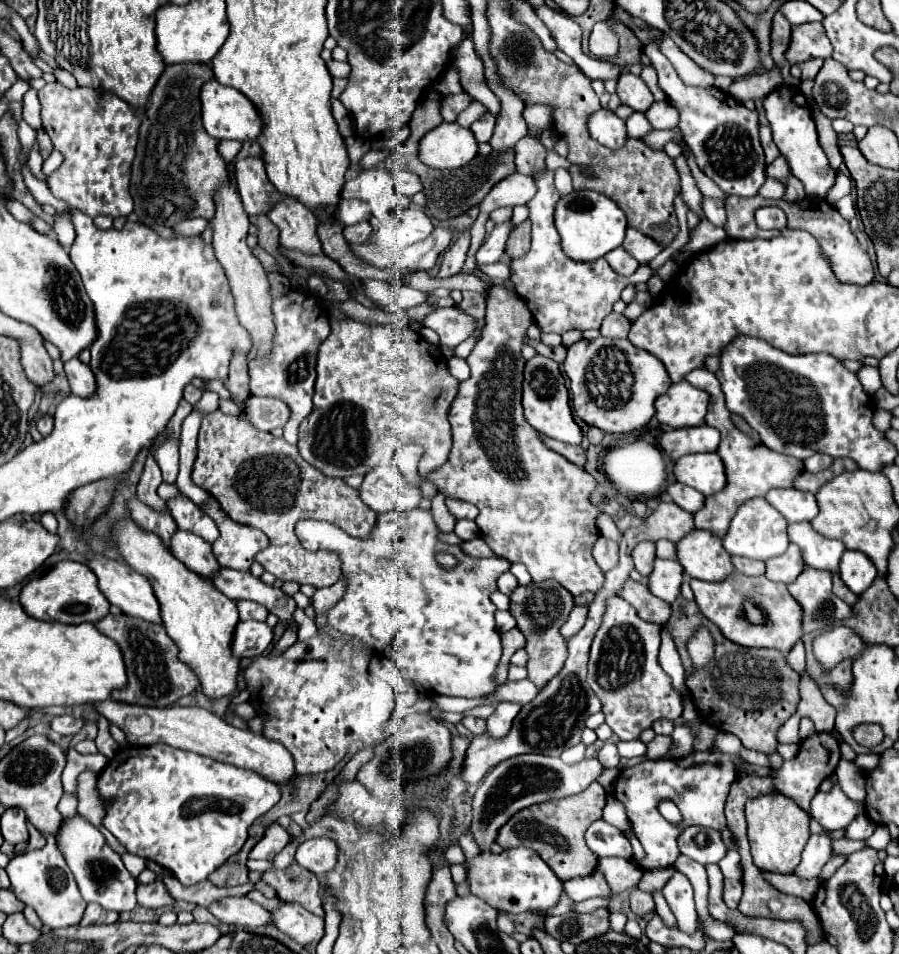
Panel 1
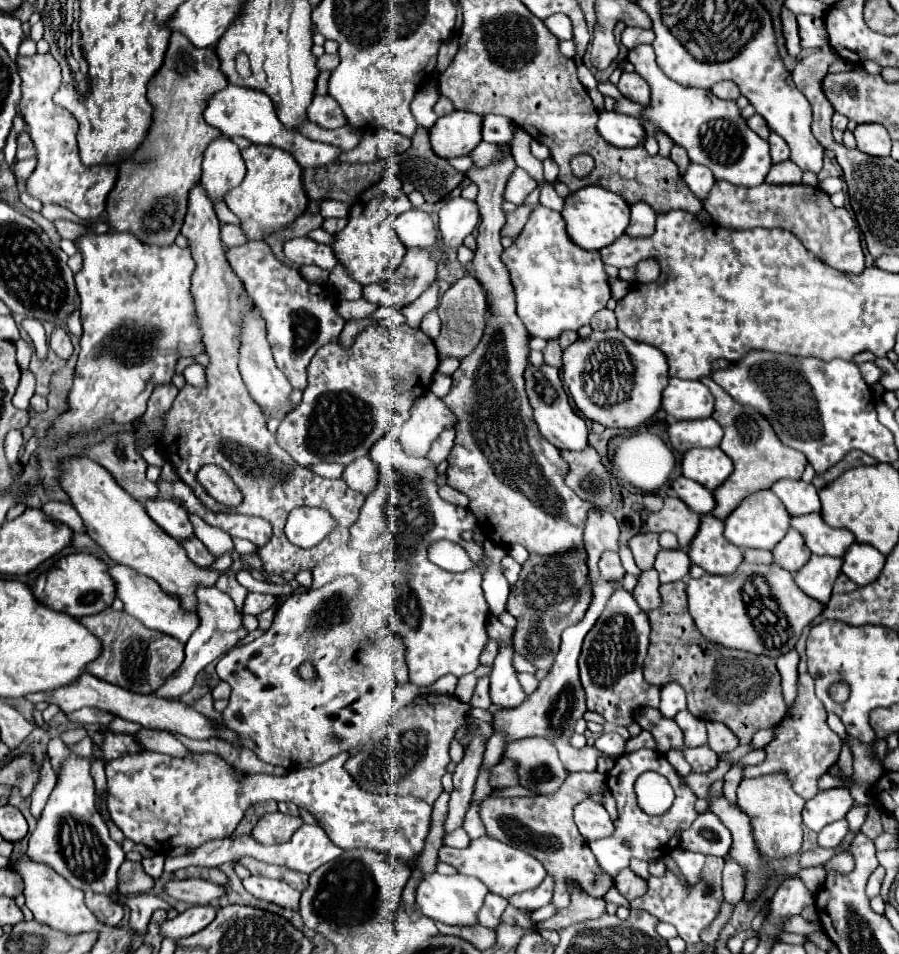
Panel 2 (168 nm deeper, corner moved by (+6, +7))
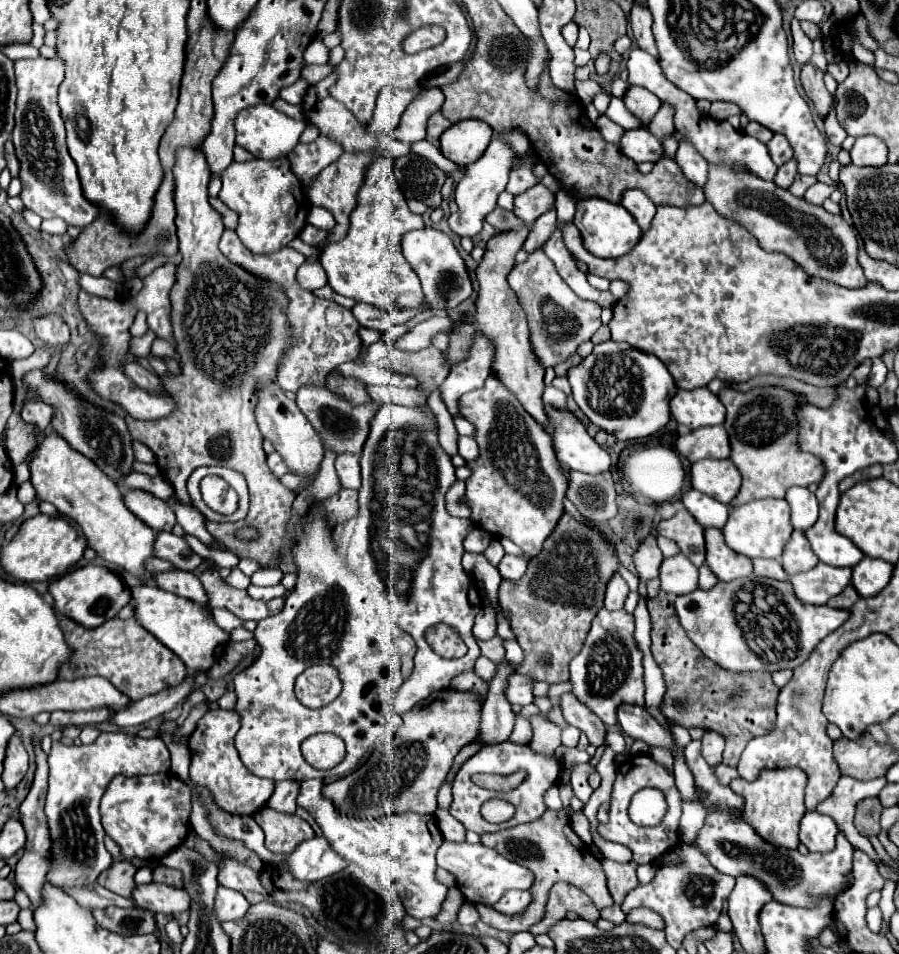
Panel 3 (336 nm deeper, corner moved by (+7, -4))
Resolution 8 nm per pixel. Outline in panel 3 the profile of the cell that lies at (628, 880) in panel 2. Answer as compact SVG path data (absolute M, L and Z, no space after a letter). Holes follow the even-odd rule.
M603 859L603 871L605 871L605 877L607 877L607 887L609 887L609 893L613 897L615 903L621 903L621 899L625 899L625 895L639 885L637 881L637 875L635 875L635 869L637 869L637 863L629 861L629 863L617 863L617 861L611 861L611 859Z

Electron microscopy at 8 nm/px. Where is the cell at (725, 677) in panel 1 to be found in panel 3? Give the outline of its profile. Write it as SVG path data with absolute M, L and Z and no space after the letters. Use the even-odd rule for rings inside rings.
M659 591L657 597L647 601L647 609L651 613L651 637L653 637L653 659L657 661L657 665L661 667L663 675L665 675L665 683L667 683L667 693L663 697L661 703L661 713L667 717L667 721L677 721L683 727L701 727L701 729L713 729L719 735L725 737L727 747L725 747L725 759L723 763L729 767L737 765L737 759L741 757L741 751L745 749L745 743L753 737L761 737L767 735L773 729L775 723L775 703L777 703L777 695L779 695L779 687L773 683L771 673L767 671L749 671L749 673L733 673L733 671L725 671L721 667L717 667L715 663L709 663L709 659L705 659L705 655L701 655L701 651L697 651L697 647L693 647L693 641L685 635L683 627L677 623L677 613L673 611L673 599L671 595L667 595L665 591ZM677 699L685 699L687 709L679 711L675 707Z

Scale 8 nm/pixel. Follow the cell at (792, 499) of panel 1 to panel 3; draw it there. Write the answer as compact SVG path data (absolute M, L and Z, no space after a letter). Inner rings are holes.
M791 487L785 499L791 505L791 523L795 529L805 531L817 521L819 505L813 491L809 491L807 487Z

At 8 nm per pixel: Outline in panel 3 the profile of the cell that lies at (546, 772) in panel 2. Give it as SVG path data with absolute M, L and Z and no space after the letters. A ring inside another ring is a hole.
M541 713L531 717L531 727L533 727L533 741L529 745L533 747L533 751L553 755L555 749L561 745L561 729Z

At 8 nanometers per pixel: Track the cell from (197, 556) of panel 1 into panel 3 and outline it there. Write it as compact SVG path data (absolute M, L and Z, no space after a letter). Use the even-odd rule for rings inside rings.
M141 489L125 491L123 503L133 515L137 515L143 523L147 523L155 531L171 531L171 527L175 525L175 515L169 503L147 491Z

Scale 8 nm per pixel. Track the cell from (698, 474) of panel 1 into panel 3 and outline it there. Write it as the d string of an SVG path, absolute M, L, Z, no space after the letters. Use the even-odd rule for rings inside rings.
M703 459L691 465L693 489L729 505L741 487L741 473L729 461Z

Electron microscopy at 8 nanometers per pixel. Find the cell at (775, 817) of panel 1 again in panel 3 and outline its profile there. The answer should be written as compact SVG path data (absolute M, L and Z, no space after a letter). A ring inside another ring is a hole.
M799 767L763 769L755 781L745 781L737 777L729 783L733 791L745 795L745 817L749 819L749 823L753 823L753 827L757 827L757 833L769 839L769 843L789 849L797 849L799 845L799 823L807 813L803 803L805 785L807 775Z

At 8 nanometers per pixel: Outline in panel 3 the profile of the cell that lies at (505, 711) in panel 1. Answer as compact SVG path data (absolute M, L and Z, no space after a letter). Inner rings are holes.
M513 673L509 677L509 687L505 691L509 703L519 703L519 705L529 705L533 703L533 679L529 675L519 675Z

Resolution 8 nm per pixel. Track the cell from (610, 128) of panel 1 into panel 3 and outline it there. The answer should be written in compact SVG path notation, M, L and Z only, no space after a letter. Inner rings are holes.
M629 129L621 139L621 153L633 159L635 163L657 163L663 155L663 143L647 129Z

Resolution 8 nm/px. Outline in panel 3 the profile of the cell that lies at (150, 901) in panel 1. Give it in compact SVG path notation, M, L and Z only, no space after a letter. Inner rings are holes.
M115 861L109 869L101 873L97 881L121 897L131 897L131 891L135 889L135 881L133 881L135 871L137 869L129 861Z

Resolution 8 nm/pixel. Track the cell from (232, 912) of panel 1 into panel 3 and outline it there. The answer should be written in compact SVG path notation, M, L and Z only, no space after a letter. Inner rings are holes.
M147 883L137 885L133 891L133 903L141 909L165 915L179 915L181 911L189 909L189 895L183 889L169 887L165 883Z

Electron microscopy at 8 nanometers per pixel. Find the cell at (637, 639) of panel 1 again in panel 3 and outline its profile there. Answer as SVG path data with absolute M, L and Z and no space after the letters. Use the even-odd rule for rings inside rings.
M601 609L593 619L591 631L587 635L585 647L581 653L571 661L571 683L573 695L585 703L607 727L617 725L615 711L621 703L637 703L639 707L645 705L643 693L643 665L641 665L641 651L633 639L635 621L633 615L625 609L609 611Z

